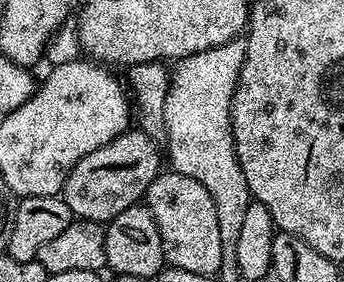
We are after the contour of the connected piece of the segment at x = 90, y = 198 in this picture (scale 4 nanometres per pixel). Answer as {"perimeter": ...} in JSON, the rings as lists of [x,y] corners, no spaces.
{"perimeter":[[[140,129],[124,132],[103,149],[95,149],[95,153],[87,153],[87,157],[71,169],[67,181],[59,192],[65,200],[67,209],[71,209],[74,217],[90,220],[92,223],[107,225],[119,213],[130,206],[138,204],[145,196],[151,181],[160,174],[163,151],[157,148],[158,140]]]}

